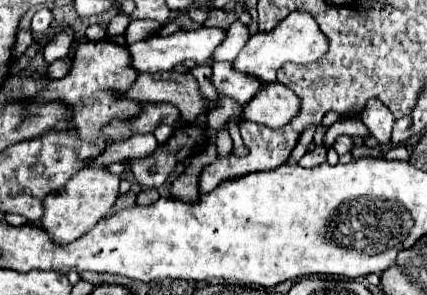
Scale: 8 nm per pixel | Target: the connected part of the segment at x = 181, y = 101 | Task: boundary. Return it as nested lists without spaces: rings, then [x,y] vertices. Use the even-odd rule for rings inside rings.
[[[175,70],[163,74],[139,74],[125,96],[139,104],[169,102],[181,110],[187,122],[193,122],[193,118],[205,110],[195,76],[177,74]]]

